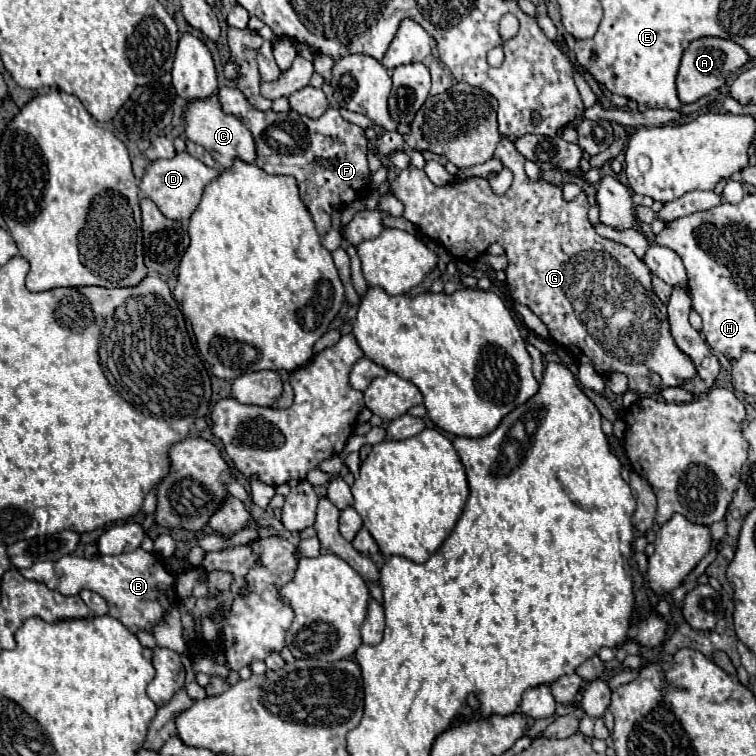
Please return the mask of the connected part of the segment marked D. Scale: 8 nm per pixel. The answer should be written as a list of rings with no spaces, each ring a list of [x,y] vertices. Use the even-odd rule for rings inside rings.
[[[176,153],[174,159],[156,159],[146,167],[144,177],[140,179],[140,189],[146,197],[150,197],[158,209],[168,217],[176,221],[188,221],[190,215],[196,211],[204,187],[218,177],[218,171],[212,167],[206,167],[202,161],[194,159],[192,155]]]

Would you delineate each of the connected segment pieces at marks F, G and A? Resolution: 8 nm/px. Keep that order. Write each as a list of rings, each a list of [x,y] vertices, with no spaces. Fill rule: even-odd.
[[[222,87],[218,91],[222,109],[234,113],[242,119],[242,123],[250,129],[256,143],[256,165],[270,175],[292,175],[298,181],[300,195],[304,197],[304,205],[314,217],[316,229],[320,235],[330,231],[332,213],[344,209],[354,199],[362,197],[370,185],[370,169],[366,161],[368,139],[362,127],[344,121],[338,109],[330,107],[318,119],[310,119],[306,115],[298,115],[296,111],[258,111],[250,107],[248,99],[236,87]],[[320,133],[320,141],[310,135]],[[322,167],[322,175],[316,177],[316,171]],[[320,195],[320,199],[306,199]]]
[[[502,137],[494,157],[502,161],[514,175],[512,187],[506,195],[496,197],[482,177],[468,177],[466,181],[452,181],[448,185],[436,187],[422,169],[408,165],[400,171],[398,179],[390,185],[390,191],[404,203],[404,219],[412,221],[424,235],[440,241],[452,256],[463,261],[476,261],[496,241],[504,247],[508,255],[506,283],[510,295],[522,305],[530,307],[536,317],[548,327],[550,337],[560,345],[576,351],[584,361],[588,361],[596,373],[624,373],[630,381],[630,391],[640,395],[660,393],[666,387],[682,387],[688,379],[694,379],[696,367],[692,359],[678,349],[674,337],[670,335],[666,305],[658,299],[652,289],[652,273],[636,253],[616,241],[604,239],[596,233],[588,221],[588,199],[578,195],[574,201],[562,199],[562,189],[548,181],[530,181],[524,173],[524,157],[516,151],[510,137]],[[650,373],[660,375],[662,385],[650,385]]]
[[[702,37],[696,39],[688,45],[688,49],[682,55],[682,63],[680,63],[680,71],[676,77],[676,85],[678,85],[678,95],[682,103],[694,103],[704,95],[710,95],[712,91],[720,89],[726,79],[738,71],[746,61],[748,61],[748,53],[744,47],[740,47],[738,43],[730,41],[730,39],[720,39],[720,37]]]

